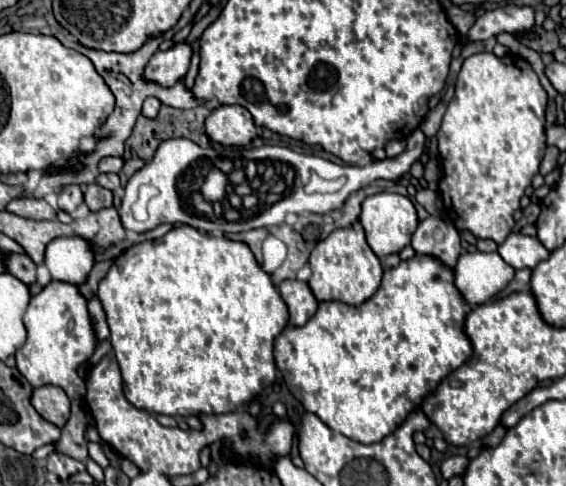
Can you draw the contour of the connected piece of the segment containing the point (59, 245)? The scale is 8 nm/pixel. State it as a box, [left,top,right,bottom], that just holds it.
[46,238,94,284]

